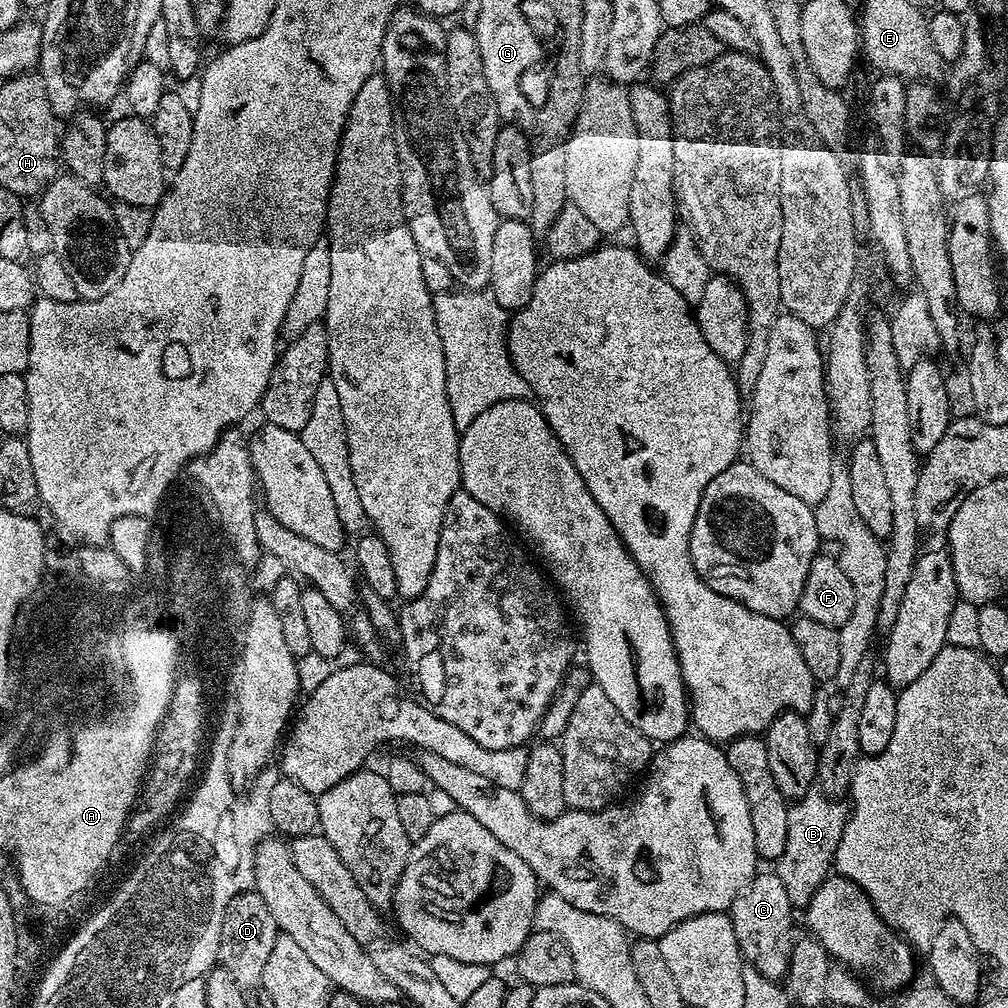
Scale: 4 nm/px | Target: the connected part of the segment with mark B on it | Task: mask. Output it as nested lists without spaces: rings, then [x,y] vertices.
[[[809,792],[788,807],[786,848],[775,861],[774,872],[784,884],[793,907],[807,907],[818,886],[830,874],[835,852],[849,817],[847,807],[840,804],[843,803],[824,797],[819,792]]]

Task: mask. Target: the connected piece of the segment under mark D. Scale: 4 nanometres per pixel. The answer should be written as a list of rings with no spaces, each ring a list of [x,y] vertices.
[[[255,890],[237,892],[224,907],[220,931],[219,967],[230,970],[230,975],[234,977],[234,982],[238,982],[240,988],[247,990],[257,987],[263,981],[266,958],[270,958],[270,950],[274,948],[277,935],[276,920],[270,914],[259,892]]]

